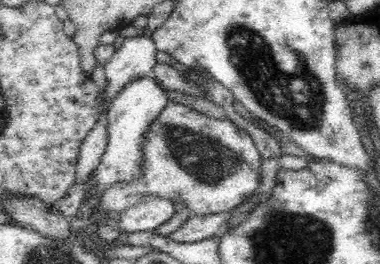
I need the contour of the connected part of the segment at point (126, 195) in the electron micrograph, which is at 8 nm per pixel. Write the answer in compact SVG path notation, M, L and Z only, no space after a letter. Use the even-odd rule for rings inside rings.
M170 101L150 126L142 144L142 160L139 161L139 172L136 180L114 182L102 193L97 205L100 220L97 233L101 240L112 243L118 239L118 229L108 226L110 212L124 212L128 206L138 202L138 196L159 196L166 200L179 198L185 207L196 216L229 212L241 204L248 194L259 187L262 178L262 158L254 139L242 128L235 126L230 120L216 120L204 115L196 109Z

